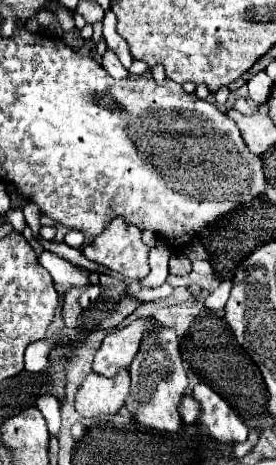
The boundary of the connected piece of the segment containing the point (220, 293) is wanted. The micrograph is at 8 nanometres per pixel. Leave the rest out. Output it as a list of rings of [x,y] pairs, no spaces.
[[[222,282],[216,290],[212,290],[212,292],[206,296],[206,300],[204,300],[206,308],[212,308],[212,310],[224,308],[224,304],[226,304],[226,300],[228,300],[228,294],[230,294],[230,282]]]

